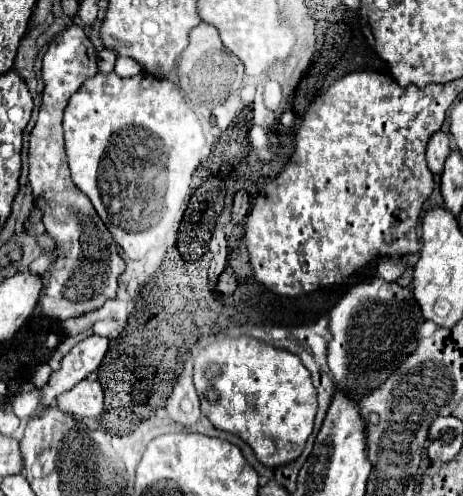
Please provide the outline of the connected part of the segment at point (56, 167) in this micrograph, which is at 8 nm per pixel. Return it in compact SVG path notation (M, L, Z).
M71 26L65 28L49 46L45 58L43 58L43 80L45 80L45 90L43 90L43 104L39 108L39 118L37 124L31 132L31 146L29 146L29 182L33 186L33 198L35 198L35 206L43 212L43 224L47 228L47 232L55 238L55 246L57 246L57 260L51 264L49 270L49 282L45 288L45 294L41 296L35 316L51 316L57 320L67 320L71 316L79 316L79 314L87 314L93 312L97 308L103 306L103 302L107 298L113 298L113 292L117 292L117 276L125 270L125 262L123 258L117 254L115 242L109 234L109 230L105 228L105 224L101 222L101 218L97 216L93 204L89 202L89 198L73 184L71 174L69 174L69 166L67 166L67 154L65 154L65 140L63 140L63 128L59 122L59 114L63 114L67 100L71 98L71 94L75 94L79 90L79 86L83 84L83 80L91 78L97 70L97 52L93 48L93 44L89 42L89 38L85 36L83 28L79 26Z

